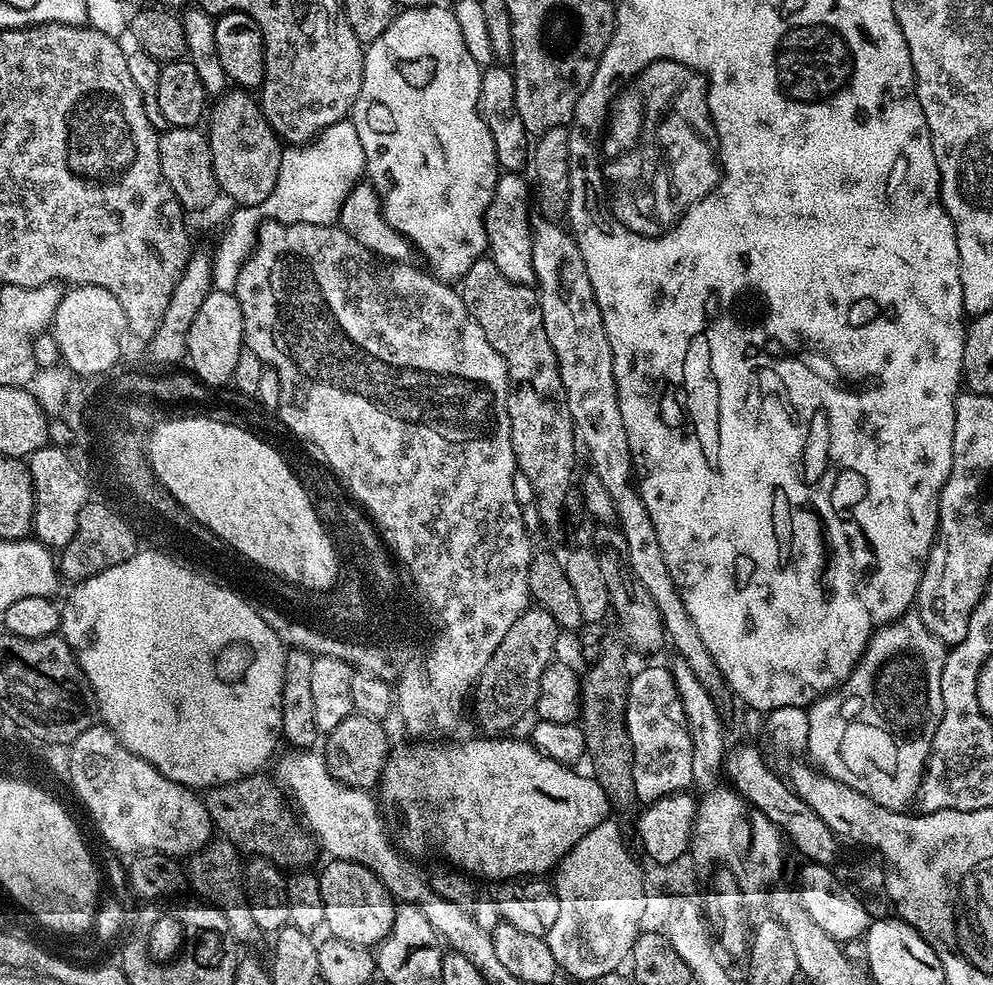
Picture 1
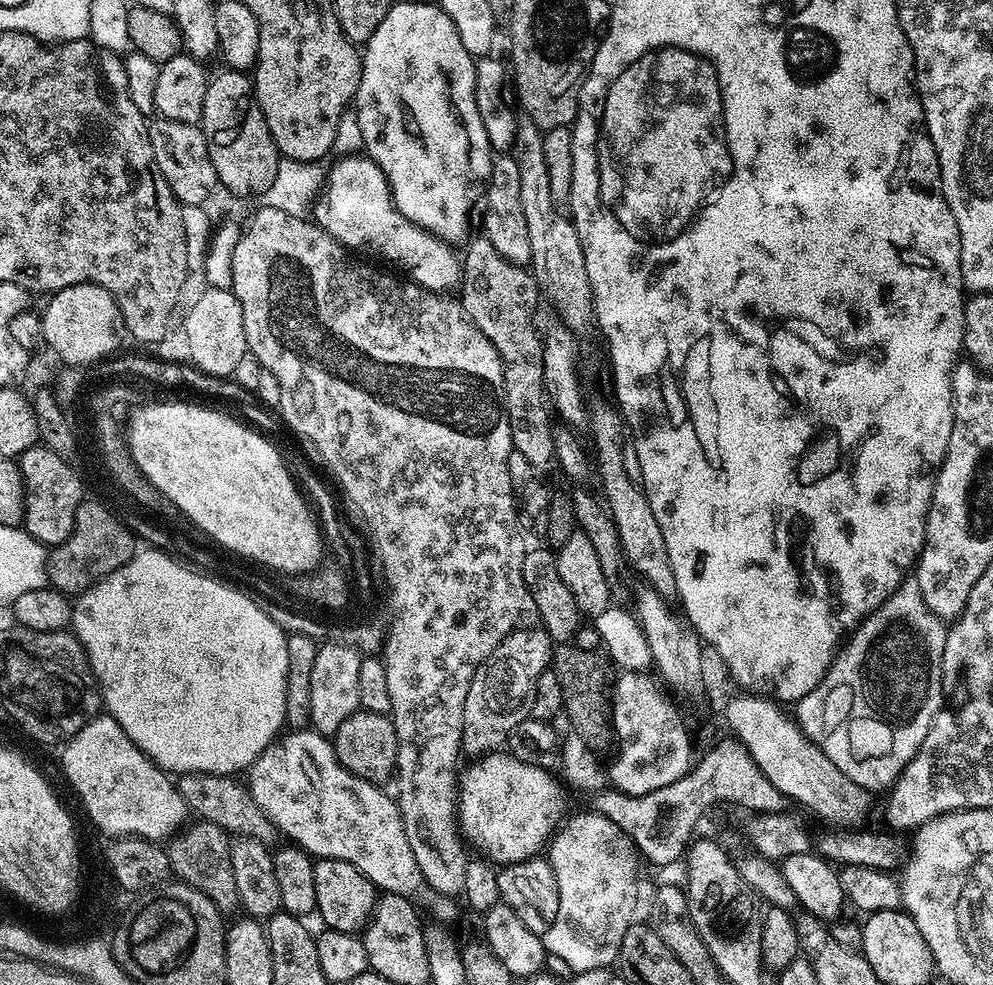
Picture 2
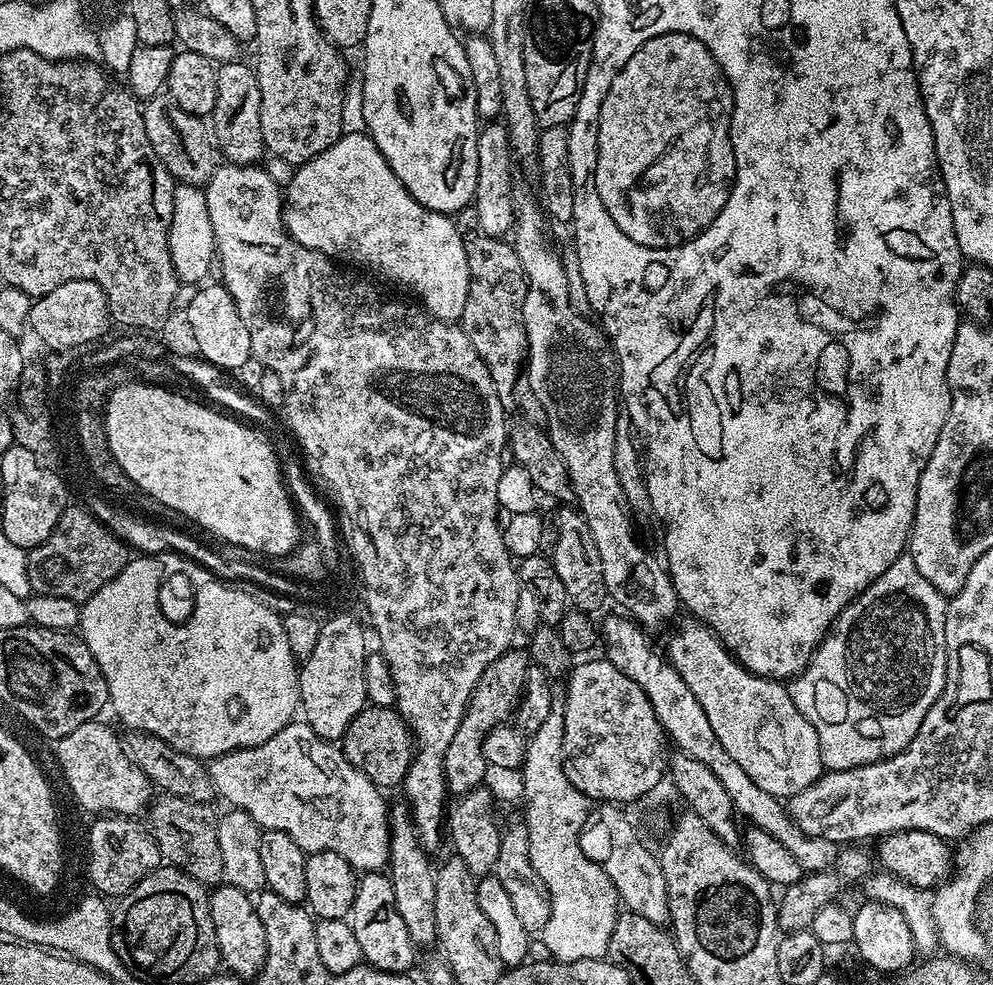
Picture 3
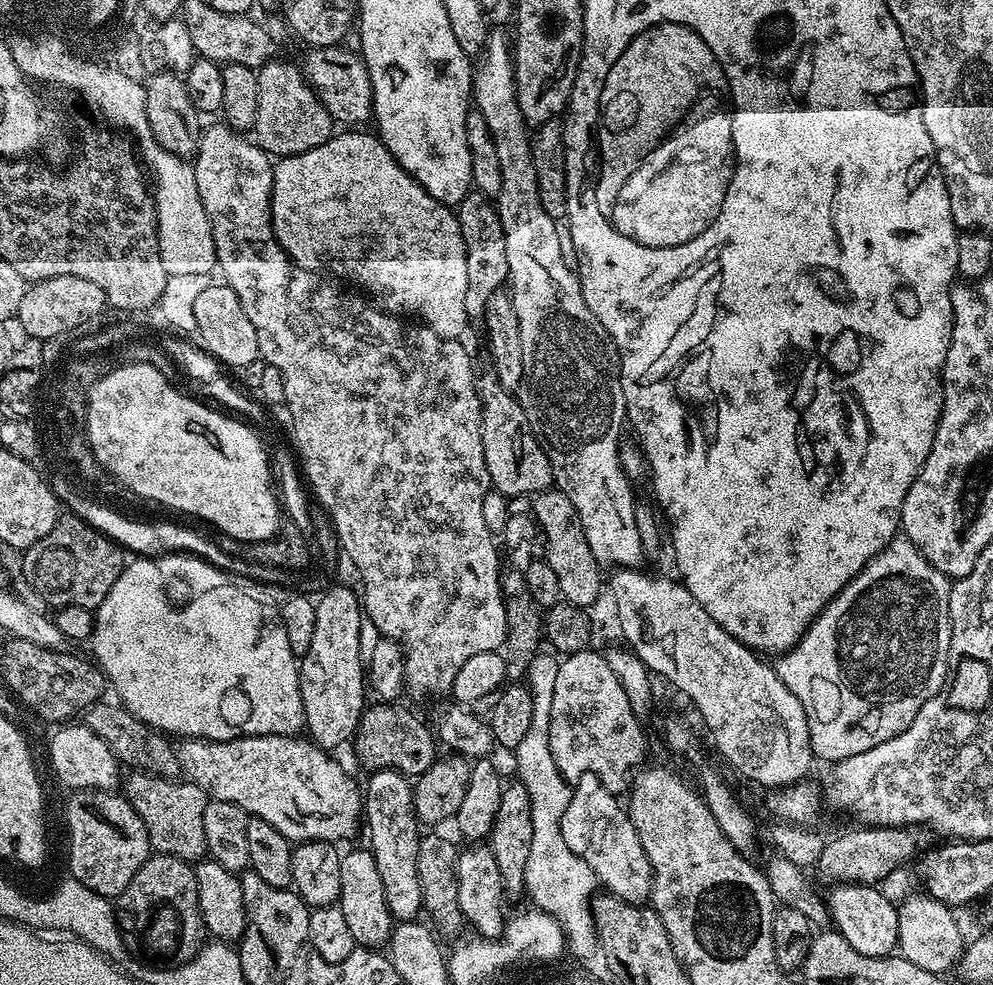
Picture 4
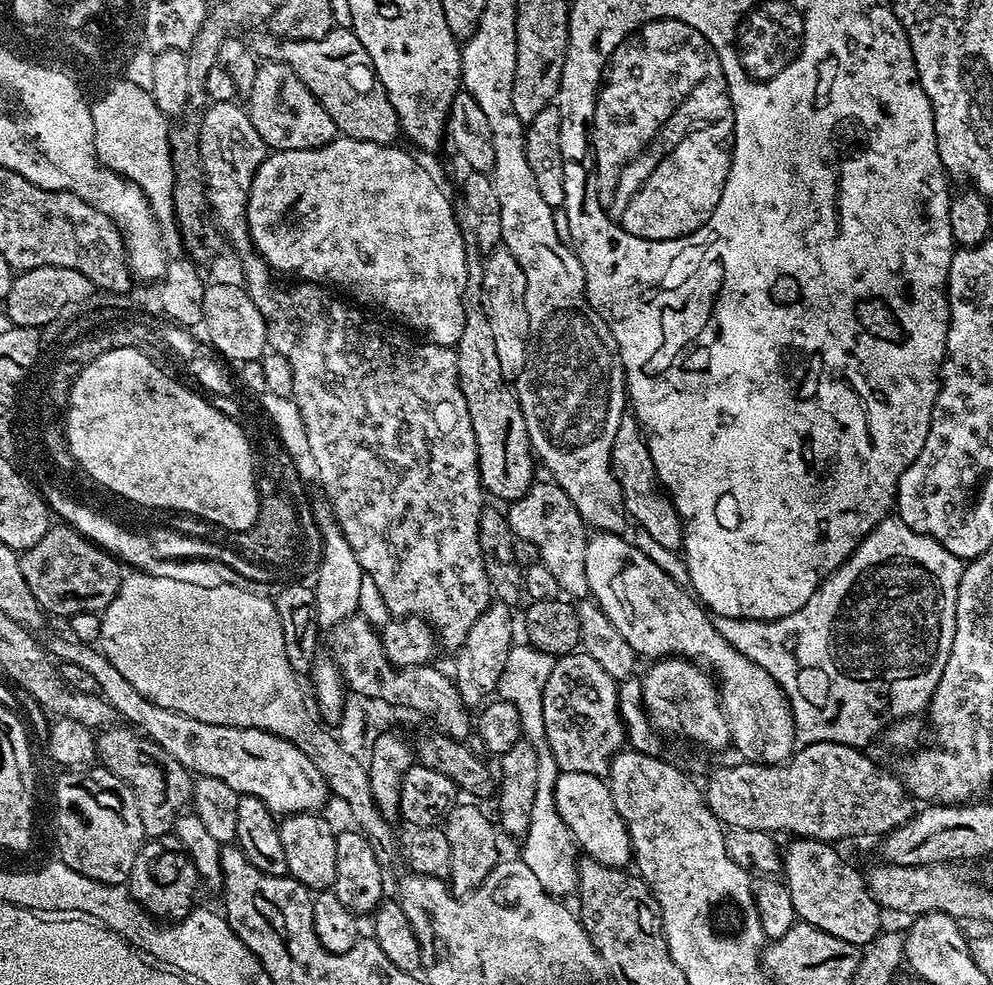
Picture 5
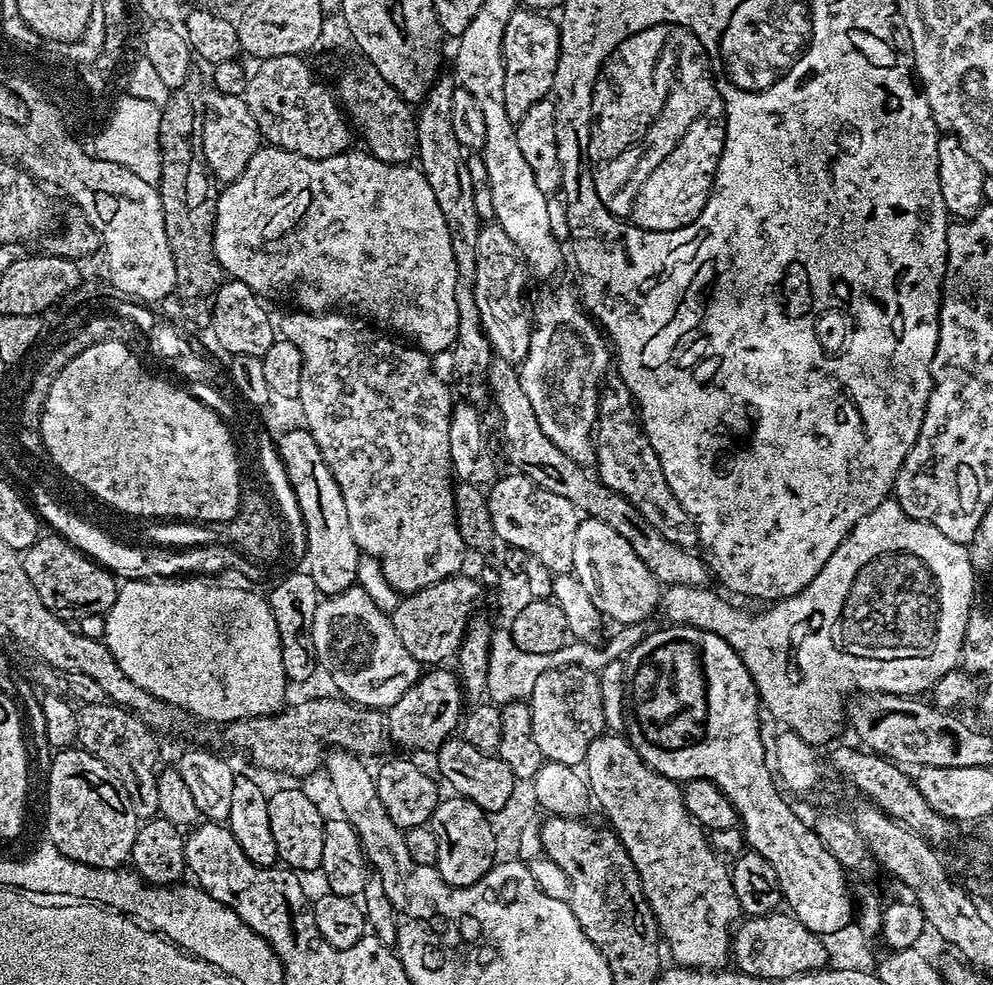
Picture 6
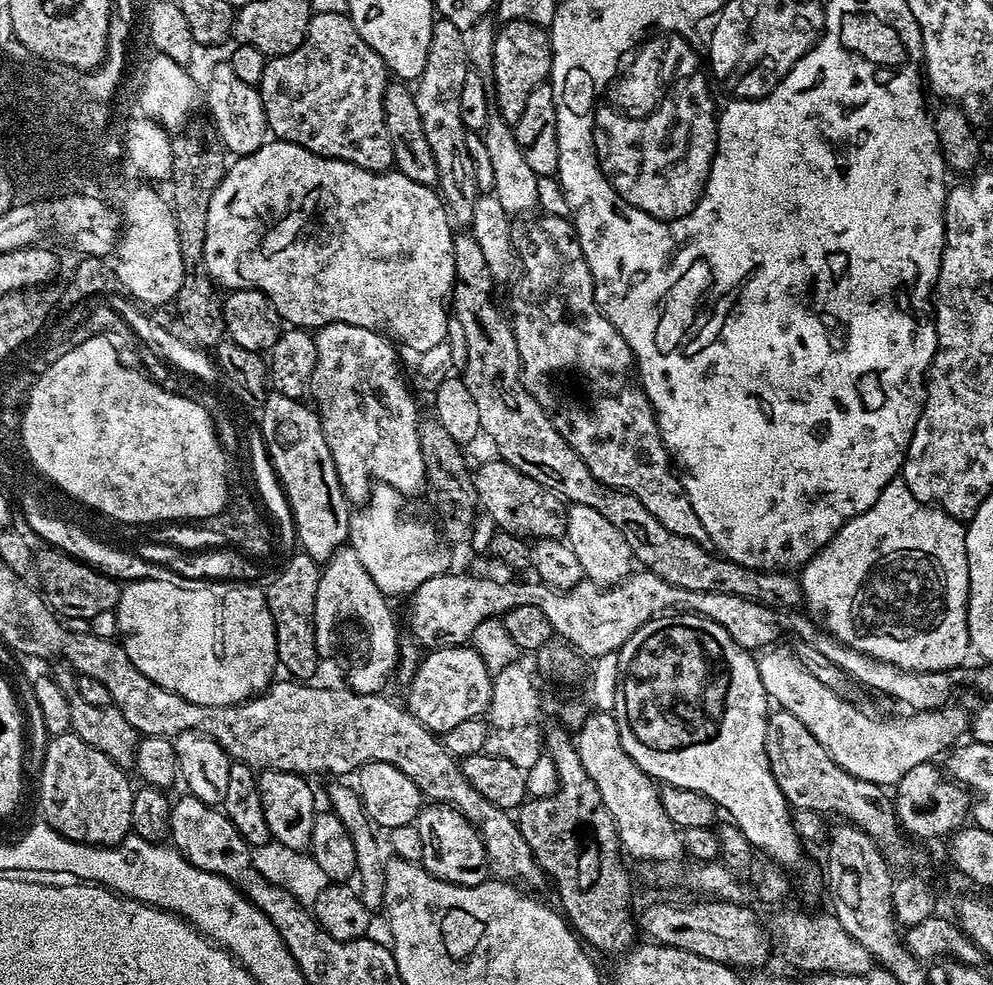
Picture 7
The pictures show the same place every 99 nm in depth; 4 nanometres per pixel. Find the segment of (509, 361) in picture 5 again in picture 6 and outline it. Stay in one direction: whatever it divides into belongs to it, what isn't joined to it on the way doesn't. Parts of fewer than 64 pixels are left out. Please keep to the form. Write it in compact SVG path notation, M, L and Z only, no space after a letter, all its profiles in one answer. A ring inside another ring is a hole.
M495 222L483 225L478 234L476 296L481 327L492 344L493 353L513 366L524 363L530 350L533 317L530 304L524 301L524 287L530 281L524 255L514 246L510 234Z

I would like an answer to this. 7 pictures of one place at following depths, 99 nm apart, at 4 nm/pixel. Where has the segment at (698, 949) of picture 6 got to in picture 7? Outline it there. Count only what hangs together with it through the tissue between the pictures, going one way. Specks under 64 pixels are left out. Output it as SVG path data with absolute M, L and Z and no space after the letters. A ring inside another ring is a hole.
M589 711L582 726L575 733L578 758L582 758L582 766L586 766L586 774L594 778L594 786L598 786L598 794L602 794L602 802L606 810L610 810L612 825L616 828L616 837L620 839L620 847L636 860L652 860L651 862L672 862L675 856L683 853L680 841L681 833L666 818L666 810L662 810L660 790L657 781L648 776L622 750L622 742L618 738L618 726L611 712Z

